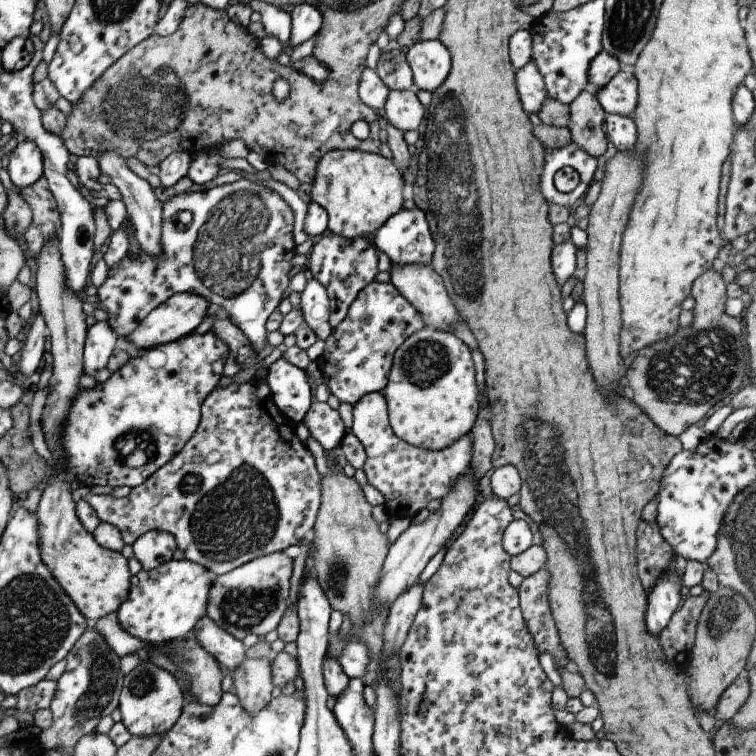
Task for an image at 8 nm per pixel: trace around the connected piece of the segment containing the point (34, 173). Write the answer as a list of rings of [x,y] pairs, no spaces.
[[[18,139],[17,145],[8,154],[7,174],[17,188],[27,188],[42,176],[42,158],[31,140]]]

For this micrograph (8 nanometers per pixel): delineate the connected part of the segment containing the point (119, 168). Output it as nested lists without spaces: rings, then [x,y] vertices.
[[[102,152],[97,158],[101,174],[111,178],[111,185],[115,186],[121,194],[121,202],[126,208],[127,218],[131,221],[133,227],[133,236],[139,245],[139,248],[151,256],[153,264],[159,259],[159,234],[161,234],[161,215],[162,215],[162,193],[154,192],[146,180],[136,176],[125,166],[125,161],[115,152]]]

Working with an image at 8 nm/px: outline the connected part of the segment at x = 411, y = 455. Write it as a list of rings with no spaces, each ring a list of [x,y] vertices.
[[[380,392],[364,394],[352,406],[349,432],[364,448],[366,459],[362,470],[367,483],[383,494],[383,508],[388,517],[411,519],[427,506],[429,500],[441,500],[470,466],[472,445],[469,433],[439,452],[413,448],[399,440],[389,426],[385,399]]]

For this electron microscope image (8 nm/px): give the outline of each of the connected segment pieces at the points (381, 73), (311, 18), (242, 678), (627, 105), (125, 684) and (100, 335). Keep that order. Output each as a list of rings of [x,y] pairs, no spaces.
[[[397,46],[381,51],[374,71],[390,91],[415,90],[411,69]]]
[[[305,2],[295,4],[290,12],[290,18],[290,48],[301,44],[301,42],[305,42],[305,40],[309,40],[319,30],[319,26],[323,24],[323,16],[319,14],[319,10],[315,10],[313,6],[309,6]]]
[[[271,657],[246,658],[230,674],[238,704],[247,714],[255,714],[271,698],[269,695],[273,689],[271,659]]]
[[[628,72],[617,74],[594,95],[605,114],[630,117],[637,106],[637,82]]]
[[[141,660],[127,676],[122,678],[117,708],[125,730],[133,738],[145,738],[145,736],[155,736],[155,734],[164,735],[181,714],[184,701],[179,684],[169,671]]]
[[[96,321],[88,326],[82,348],[82,366],[85,376],[95,376],[105,368],[118,334],[107,324],[107,321]]]

